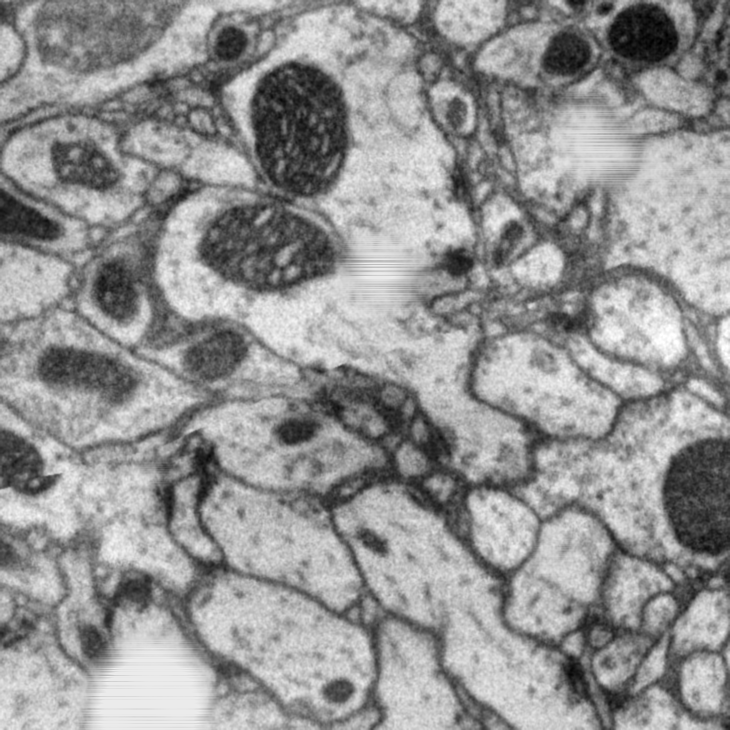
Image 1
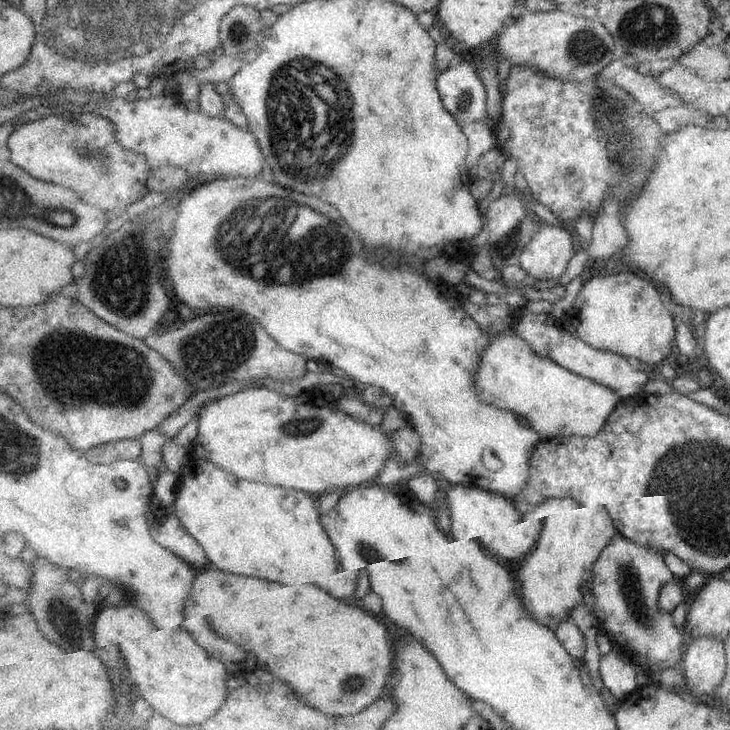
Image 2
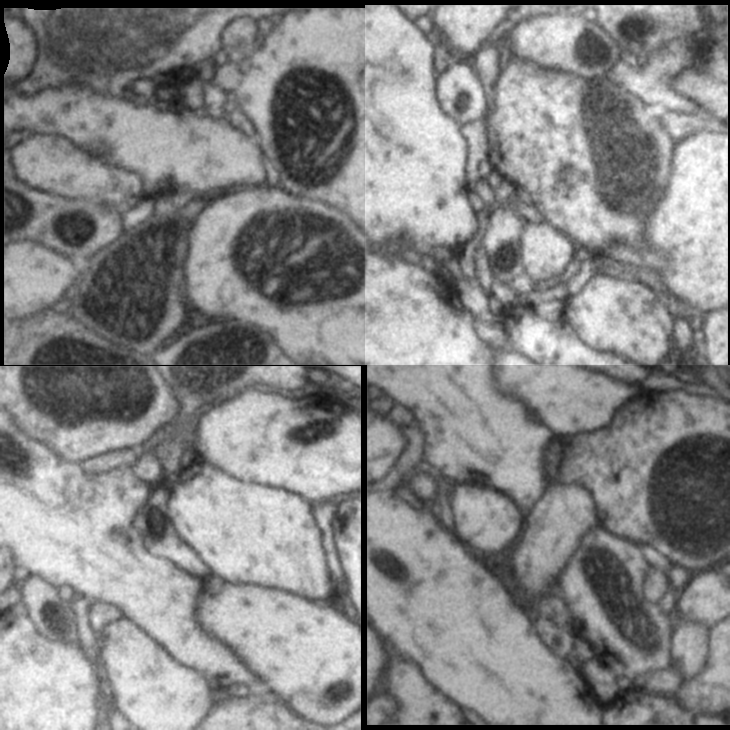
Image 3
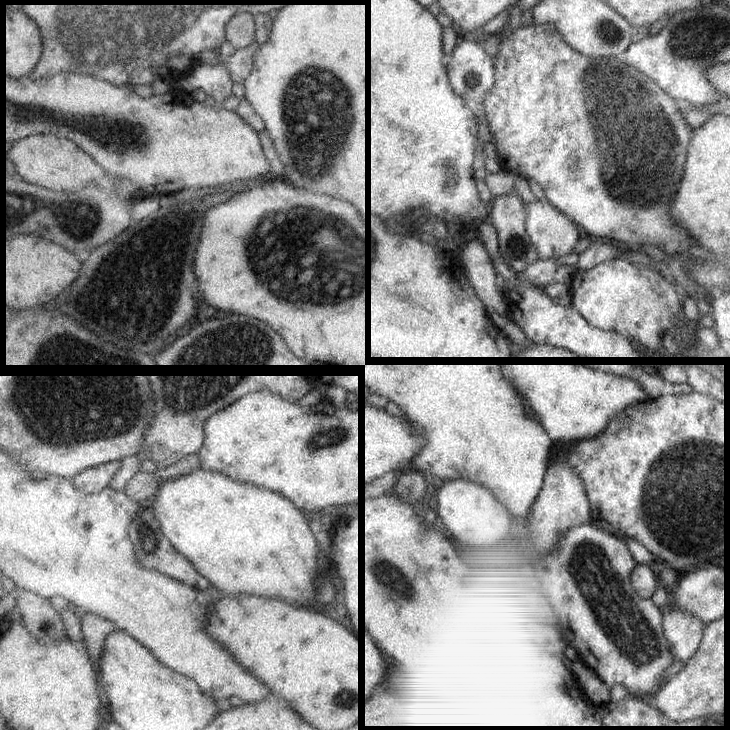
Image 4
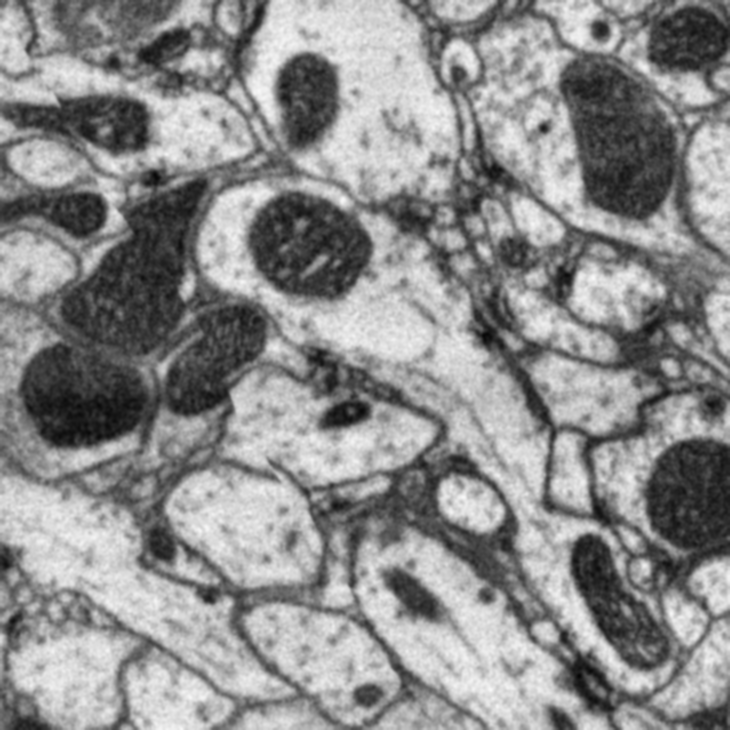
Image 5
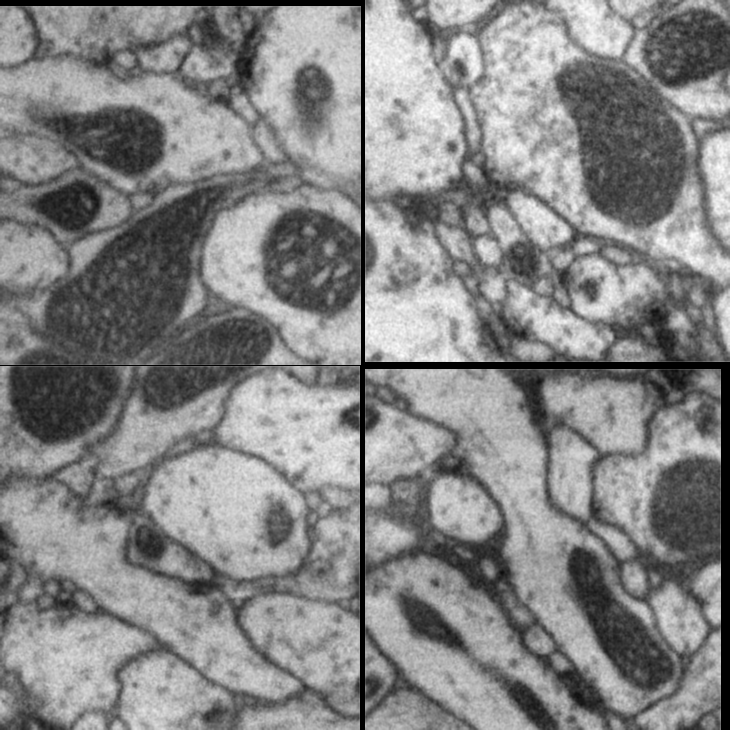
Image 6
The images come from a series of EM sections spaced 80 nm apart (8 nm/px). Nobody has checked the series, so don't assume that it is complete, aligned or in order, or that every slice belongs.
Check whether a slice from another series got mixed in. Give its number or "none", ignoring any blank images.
none

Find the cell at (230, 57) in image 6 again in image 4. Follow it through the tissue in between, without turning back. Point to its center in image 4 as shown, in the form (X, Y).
(215, 80)

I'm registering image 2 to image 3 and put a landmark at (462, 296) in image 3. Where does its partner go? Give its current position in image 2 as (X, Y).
(462, 289)

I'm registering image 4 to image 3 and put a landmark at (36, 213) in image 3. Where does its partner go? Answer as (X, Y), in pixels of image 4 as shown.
(38, 211)

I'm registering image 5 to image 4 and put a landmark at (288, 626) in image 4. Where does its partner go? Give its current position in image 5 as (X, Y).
(301, 624)

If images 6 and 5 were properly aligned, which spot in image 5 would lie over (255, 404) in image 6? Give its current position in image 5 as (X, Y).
(256, 396)

